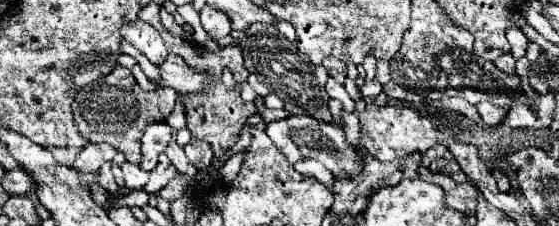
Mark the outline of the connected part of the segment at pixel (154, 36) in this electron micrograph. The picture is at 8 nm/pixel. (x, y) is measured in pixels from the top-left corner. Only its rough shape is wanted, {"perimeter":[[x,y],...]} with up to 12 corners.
{"perimeter":[[144,21],[120,29],[154,65],[166,61],[166,47],[156,29]]}

